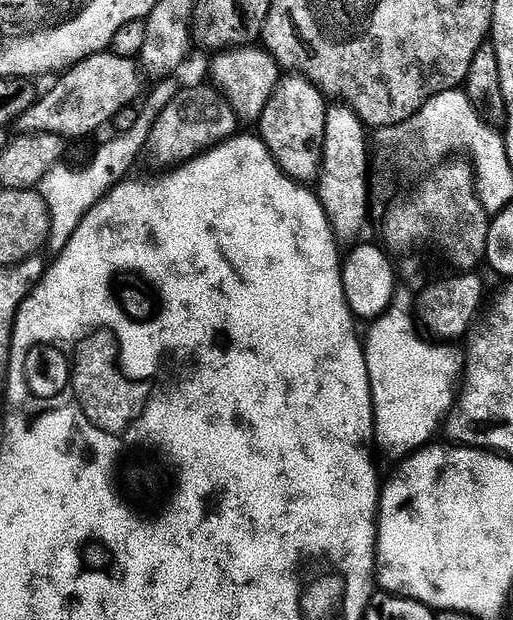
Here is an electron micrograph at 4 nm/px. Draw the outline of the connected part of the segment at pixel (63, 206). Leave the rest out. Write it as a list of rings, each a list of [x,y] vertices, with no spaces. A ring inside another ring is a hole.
[[[166,84],[159,92],[150,93],[145,97],[145,100],[141,103],[140,116],[135,120],[130,130],[124,134],[104,143],[96,152],[92,162],[84,170],[74,170],[68,167],[68,164],[57,164],[44,176],[41,180],[38,191],[41,197],[45,200],[45,204],[49,209],[50,216],[50,236],[46,243],[47,251],[53,253],[51,255],[59,256],[62,254],[64,248],[72,238],[72,234],[79,228],[80,222],[86,216],[88,210],[91,209],[96,201],[102,200],[108,192],[114,187],[114,185],[121,183],[126,177],[129,177],[133,172],[132,168],[135,166],[141,152],[147,149],[150,142],[150,136],[153,126],[159,120],[160,114],[163,113],[168,106],[169,102],[172,102],[178,97],[180,88],[179,85]]]

